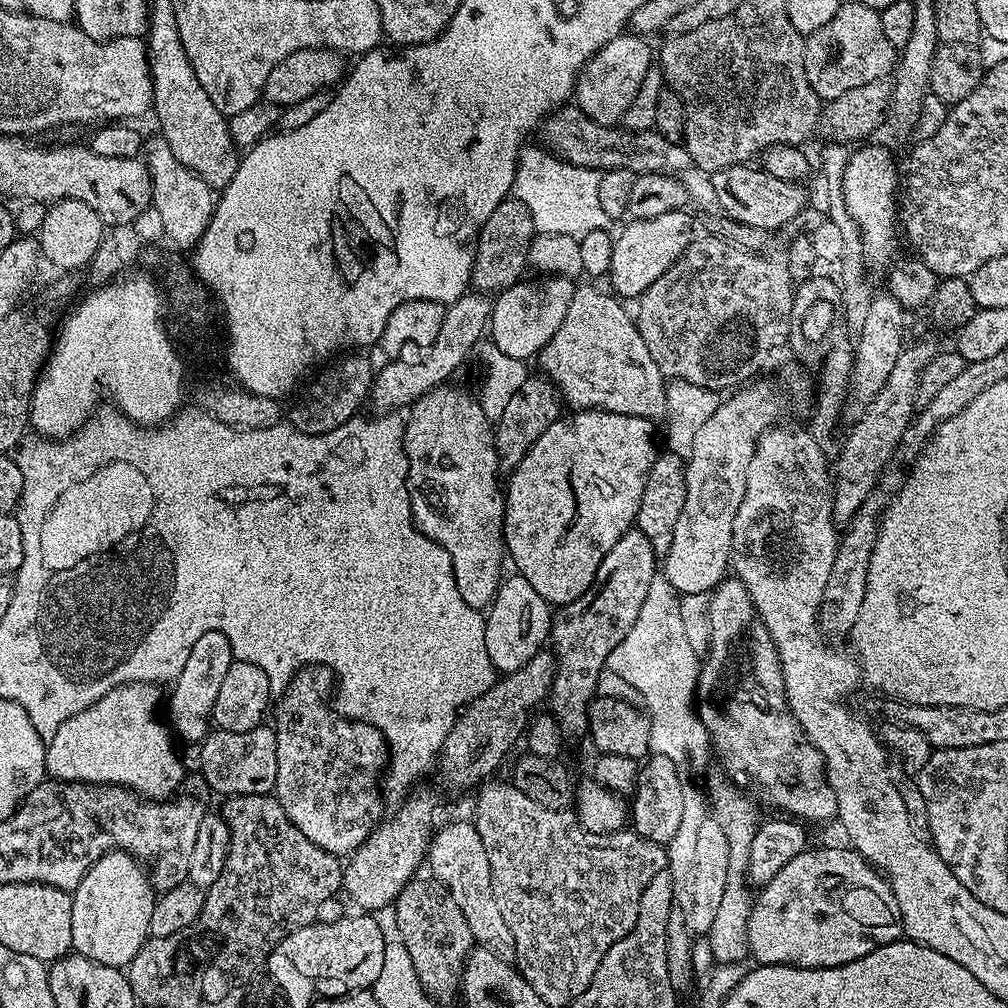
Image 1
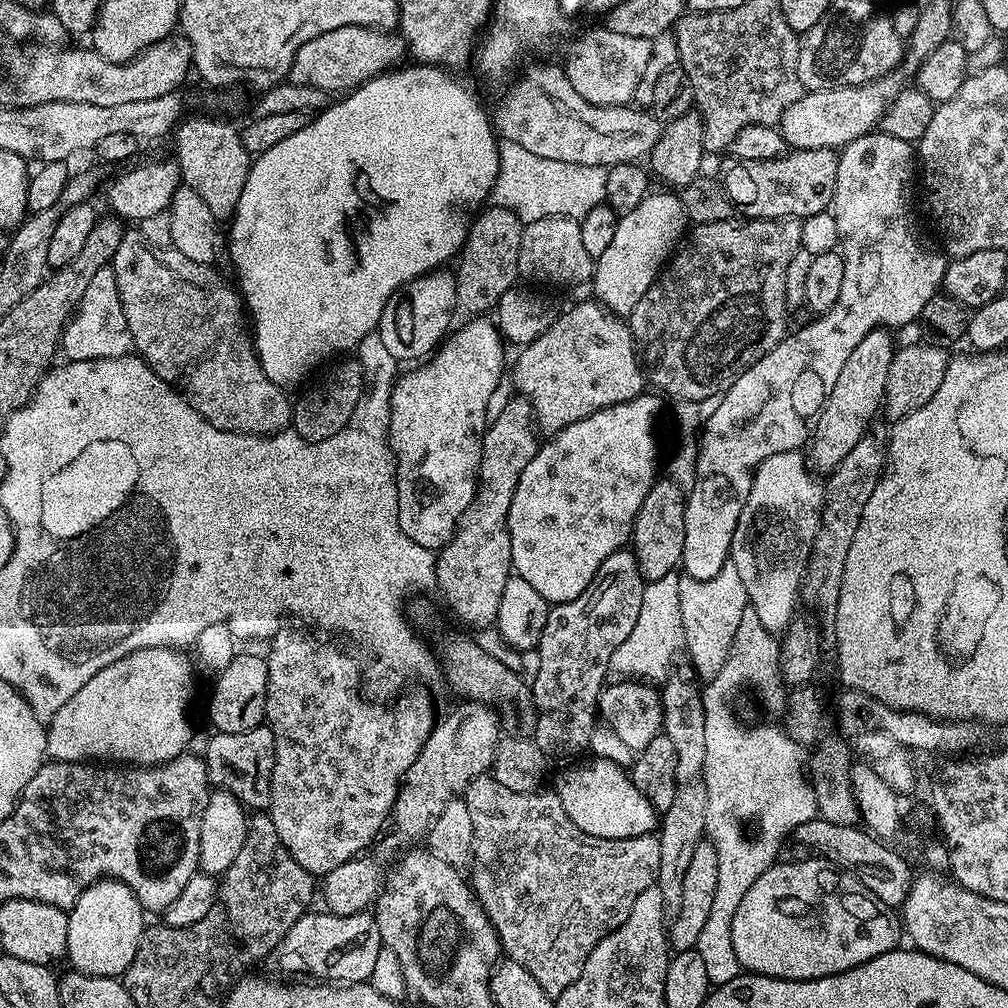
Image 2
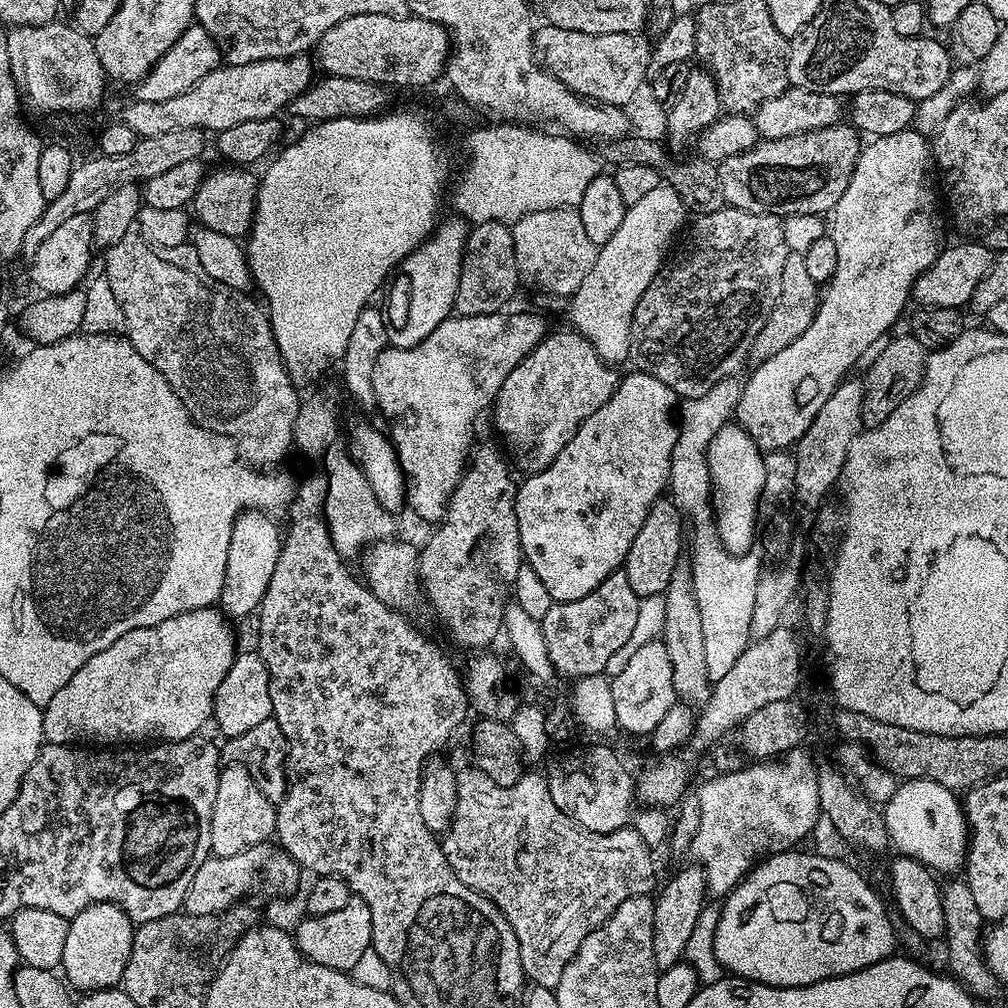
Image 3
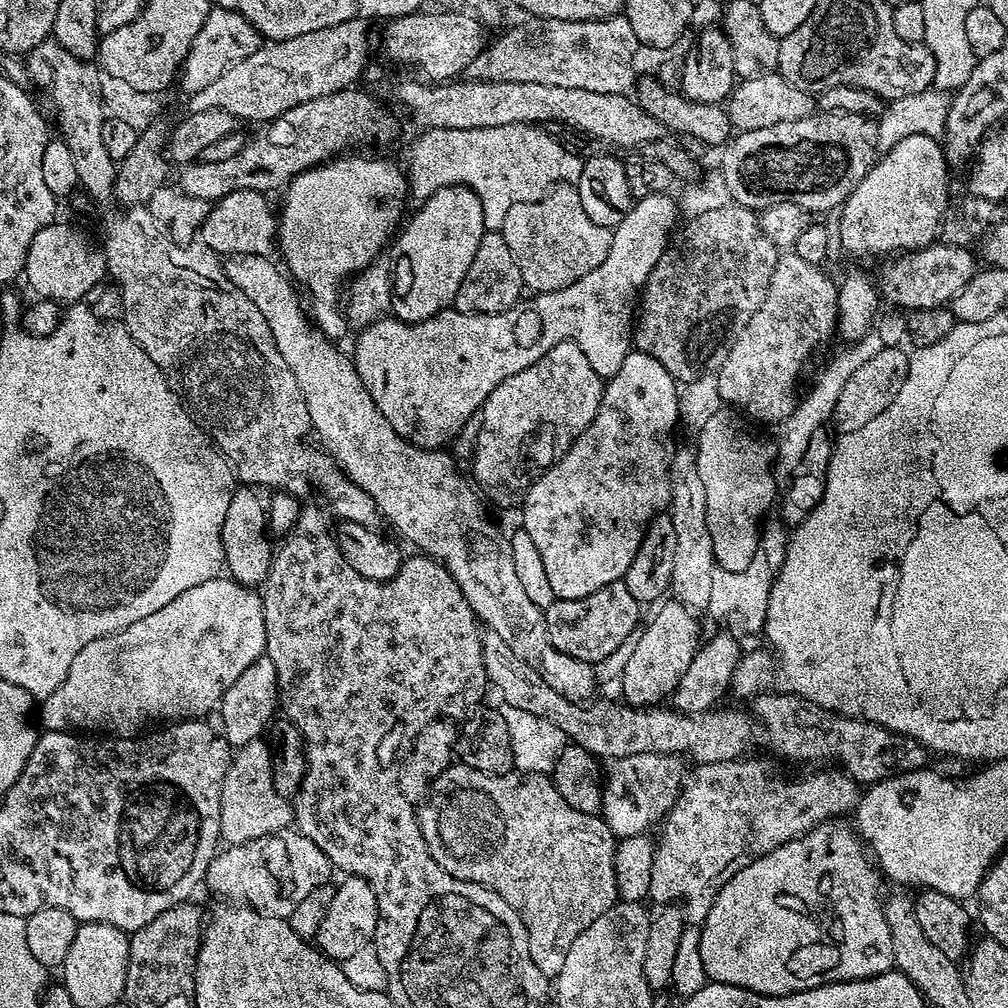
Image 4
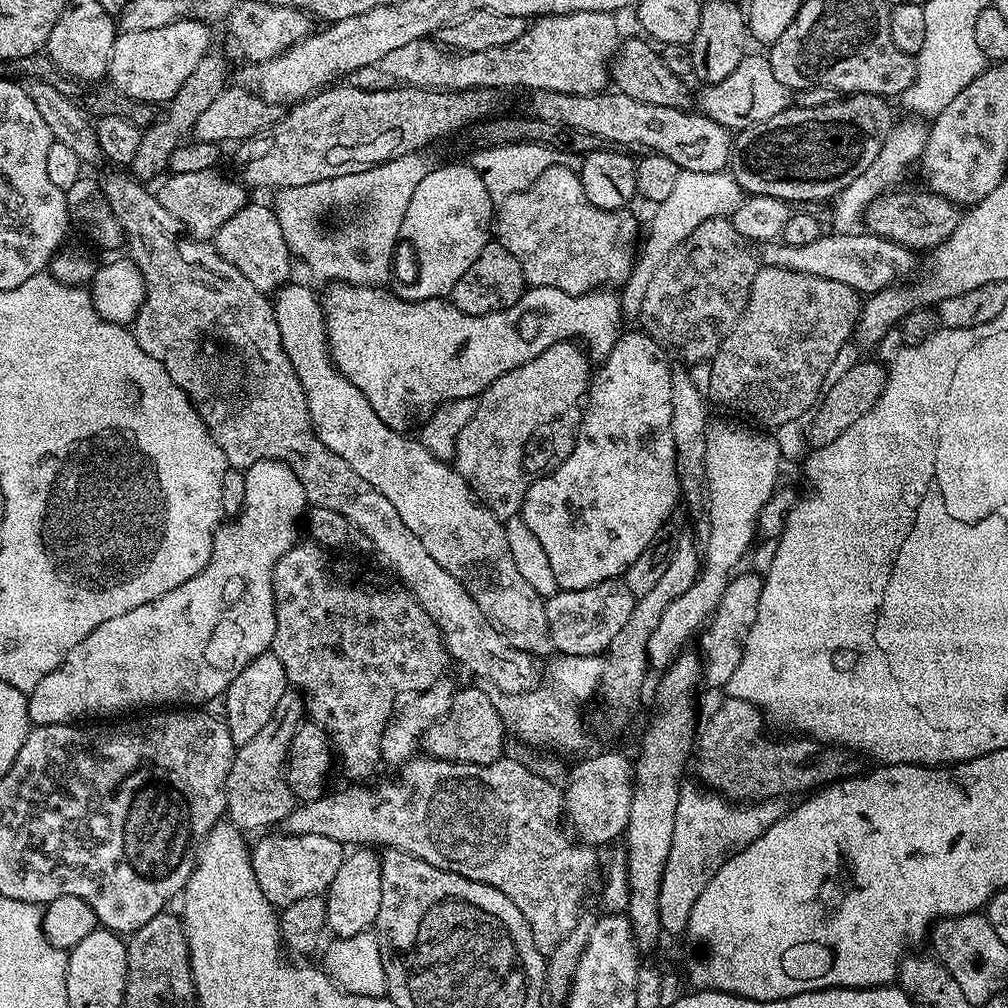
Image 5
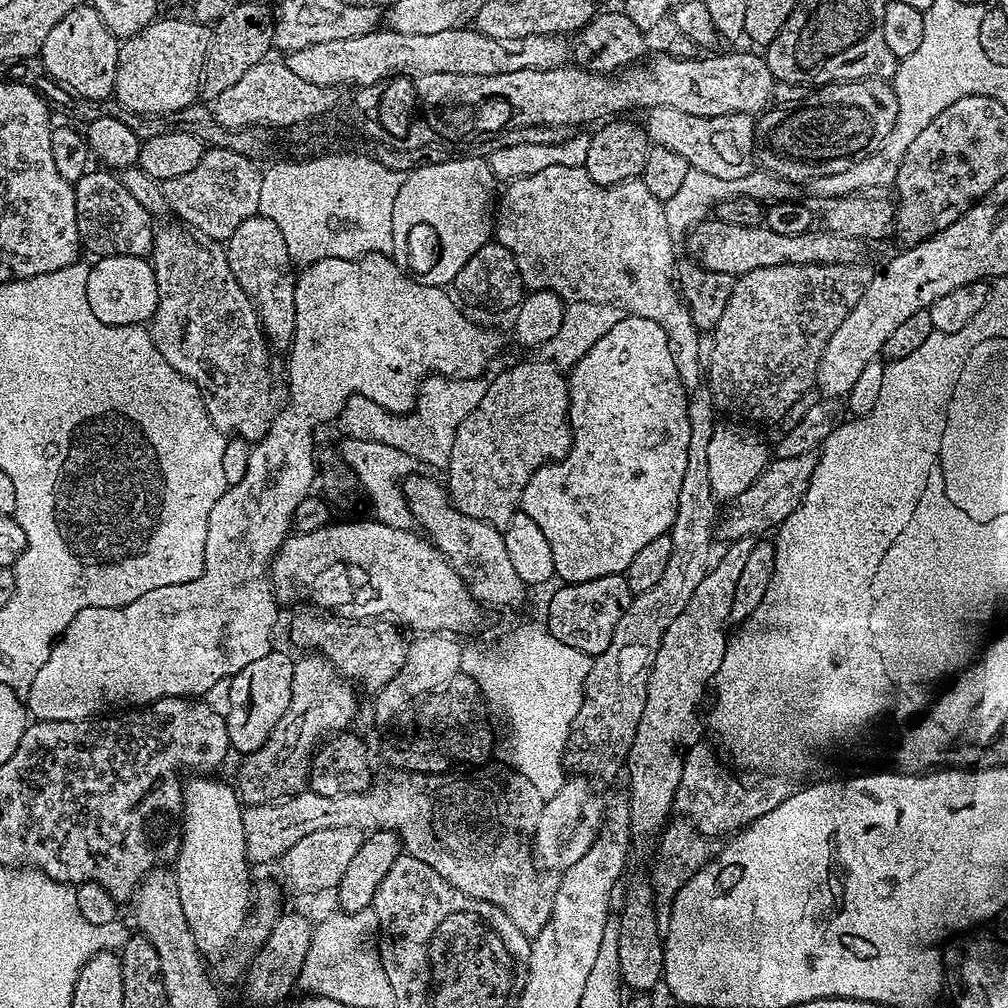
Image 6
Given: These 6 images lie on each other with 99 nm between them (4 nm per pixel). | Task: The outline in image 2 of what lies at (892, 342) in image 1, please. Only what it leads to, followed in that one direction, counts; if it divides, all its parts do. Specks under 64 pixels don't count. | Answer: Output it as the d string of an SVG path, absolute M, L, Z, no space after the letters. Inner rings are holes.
M878 327L870 330L858 347L846 358L846 363L834 382L834 390L828 392L818 422L806 445L806 459L817 473L832 472L858 446L858 442L869 431L868 423L881 411L886 390L886 374L890 374L890 362L894 351L893 333L889 329Z

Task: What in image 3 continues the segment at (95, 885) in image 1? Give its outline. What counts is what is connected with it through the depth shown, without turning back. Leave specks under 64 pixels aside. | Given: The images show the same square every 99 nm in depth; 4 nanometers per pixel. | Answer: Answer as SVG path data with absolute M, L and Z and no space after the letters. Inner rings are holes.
M89 904L86 910L82 910L77 916L71 917L68 921L68 933L66 934L66 942L63 947L63 953L61 958L62 965L62 976L65 981L73 989L80 988L79 991L81 993L85 992L97 992L98 990L102 990L103 988L115 988L117 985L123 981L124 971L126 970L126 962L130 958L130 950L132 949L132 934L134 931L134 921L128 917L127 914L123 912L121 908L119 908L116 904Z

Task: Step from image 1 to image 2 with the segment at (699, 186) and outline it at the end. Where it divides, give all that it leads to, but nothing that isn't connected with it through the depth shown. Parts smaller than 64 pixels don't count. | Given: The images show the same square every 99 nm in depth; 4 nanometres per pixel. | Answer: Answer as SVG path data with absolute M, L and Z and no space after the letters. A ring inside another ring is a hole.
M559 63L556 64L536 64L533 68L528 68L524 72L524 76L520 76L508 88L508 93L504 96L504 101L500 104L500 109L496 113L491 113L490 119L494 125L495 131L498 133L501 141L509 140L518 146L522 146L522 150L530 150L530 154L538 154L538 158L550 158L554 162L566 162L567 164L577 164L578 166L598 166L599 168L611 168L614 164L634 164L643 161L645 157L652 151L652 147L658 142L662 124L656 120L651 111L641 110L636 106L602 106L597 108L596 105L586 102L582 98L582 94L578 94L574 90L574 86L570 86L568 76L565 74L563 67Z

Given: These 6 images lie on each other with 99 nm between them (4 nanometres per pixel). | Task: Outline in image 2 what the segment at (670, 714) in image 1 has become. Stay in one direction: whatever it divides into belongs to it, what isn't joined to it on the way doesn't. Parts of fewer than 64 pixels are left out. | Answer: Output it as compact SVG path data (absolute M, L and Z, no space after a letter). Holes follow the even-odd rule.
M676 572L647 581L642 590L642 610L638 610L638 622L630 630L630 638L614 650L610 665L613 673L624 678L647 678L652 682L667 681L673 671L672 663L681 654L684 645L681 603L678 586L680 576Z

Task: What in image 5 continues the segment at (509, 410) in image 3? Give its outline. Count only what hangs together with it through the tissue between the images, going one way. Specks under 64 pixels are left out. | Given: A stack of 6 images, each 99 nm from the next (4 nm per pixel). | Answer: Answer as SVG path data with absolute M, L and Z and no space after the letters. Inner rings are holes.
M561 342L542 350L538 358L530 358L522 366L502 374L476 400L474 418L466 424L466 430L458 436L454 467L463 480L472 487L479 501L501 521L517 515L523 509L530 486L541 476L553 472L574 450L576 430L584 417L584 405L588 399L590 383L589 357L585 351L575 348L572 342Z

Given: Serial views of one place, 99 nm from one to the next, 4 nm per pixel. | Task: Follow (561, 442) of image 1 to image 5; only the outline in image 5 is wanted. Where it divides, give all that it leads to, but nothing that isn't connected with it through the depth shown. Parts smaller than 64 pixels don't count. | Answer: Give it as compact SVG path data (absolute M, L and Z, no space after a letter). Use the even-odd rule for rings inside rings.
M625 331L618 338L614 350L610 352L605 360L599 361L600 368L591 373L590 383L588 386L588 399L584 405L584 417L580 420L580 426L576 430L576 445L574 450L553 472L542 474L530 486L530 490L524 499L522 509L522 519L526 526L538 537L538 543L546 549L550 561L550 567L554 570L554 578L558 578L558 589L565 592L570 590L582 590L594 586L598 582L606 582L623 577L624 572L650 546L654 534L663 524L669 523L673 519L672 511L679 505L682 500L680 491L680 479L676 473L676 446L674 444L674 434L672 433L672 411L670 410L670 386L672 385L672 368L670 364L664 361L664 356L660 353L662 349L661 341L647 331L640 332Z

